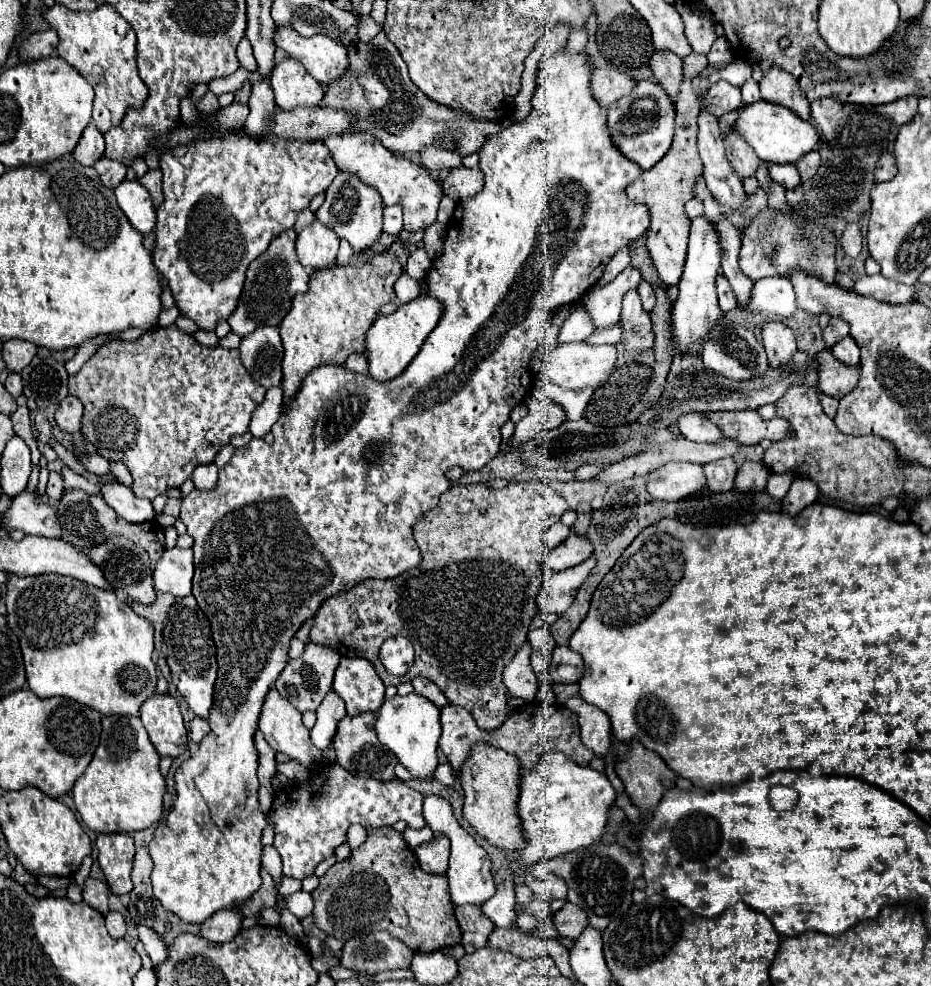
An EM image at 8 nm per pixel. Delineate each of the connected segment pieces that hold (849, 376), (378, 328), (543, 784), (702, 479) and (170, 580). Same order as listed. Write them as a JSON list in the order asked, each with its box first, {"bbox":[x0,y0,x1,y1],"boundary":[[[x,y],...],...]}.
[{"bbox":[817,349,859,399],"boundary":[[[829,349],[817,353],[817,375],[819,375],[819,391],[829,397],[841,399],[857,387],[859,367],[841,365]]]},{"bbox":[365,297,441,381],"boundary":[[[417,297],[407,305],[401,305],[393,315],[377,317],[375,325],[367,331],[365,345],[367,345],[367,361],[369,361],[369,375],[375,381],[391,381],[413,361],[419,353],[421,345],[435,329],[441,317],[441,305],[433,297]]]},{"bbox":[519,751,615,865],"boundary":[[[553,751],[543,755],[541,763],[535,769],[521,775],[519,787],[521,787],[519,815],[523,817],[523,829],[529,841],[523,853],[519,853],[523,865],[533,865],[549,857],[563,857],[571,851],[601,843],[607,837],[607,821],[609,821],[609,811],[615,805],[615,789],[611,787],[605,773],[597,773],[591,767],[579,767],[577,763],[569,761],[563,753]]]},{"bbox":[647,461,707,501],"boundary":[[[673,461],[661,469],[649,473],[647,489],[655,499],[661,501],[681,501],[693,493],[707,487],[707,477],[703,467],[697,463]]]},{"bbox":[153,549,193,597],"boundary":[[[165,549],[161,561],[153,571],[153,587],[161,593],[185,597],[191,593],[193,579],[193,551],[191,549]]]}]

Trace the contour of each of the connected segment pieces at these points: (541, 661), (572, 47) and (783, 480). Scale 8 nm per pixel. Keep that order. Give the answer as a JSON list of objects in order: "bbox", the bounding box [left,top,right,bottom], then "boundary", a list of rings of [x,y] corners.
[{"bbox":[527,627,555,673],"boundary":[[[543,627],[543,629],[531,629],[529,635],[527,635],[527,641],[529,641],[531,647],[533,647],[531,665],[533,665],[535,673],[547,671],[549,661],[551,661],[551,655],[553,655],[553,649],[555,649],[553,637],[551,637],[549,631]]]},{"bbox":[565,29,587,53],"boundary":[[[583,29],[583,31],[573,31],[573,33],[569,35],[569,41],[567,41],[565,51],[569,51],[569,53],[583,53],[585,43],[587,43],[587,29]]]},{"bbox":[767,473,795,501],"boundary":[[[771,473],[771,475],[769,475],[769,483],[767,483],[767,493],[769,493],[773,499],[781,501],[781,499],[785,497],[789,485],[793,483],[793,479],[795,479],[795,477],[789,477],[789,473],[783,473],[783,475]]]}]

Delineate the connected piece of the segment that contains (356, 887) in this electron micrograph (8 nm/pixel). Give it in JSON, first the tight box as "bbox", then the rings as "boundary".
{"bbox":[311,827,461,953],"boundary":[[[379,827],[367,831],[367,841],[357,849],[351,849],[345,861],[337,861],[319,881],[319,887],[311,893],[315,899],[313,919],[315,925],[327,935],[347,941],[355,935],[369,935],[375,931],[387,931],[395,939],[401,939],[415,953],[433,953],[445,947],[453,947],[461,941],[461,931],[449,905],[447,877],[433,875],[421,869],[415,853],[403,839],[403,833],[393,827]]]}

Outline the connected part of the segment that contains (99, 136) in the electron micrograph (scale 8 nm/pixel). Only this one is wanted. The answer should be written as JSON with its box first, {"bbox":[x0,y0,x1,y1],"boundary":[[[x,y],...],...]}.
{"bbox":[73,123,105,167],"boundary":[[[89,123],[81,135],[81,141],[77,143],[77,149],[73,151],[75,161],[79,161],[81,165],[91,167],[95,161],[99,161],[103,157],[105,151],[105,141],[103,141],[103,133],[99,129],[95,129],[93,123]]]}

